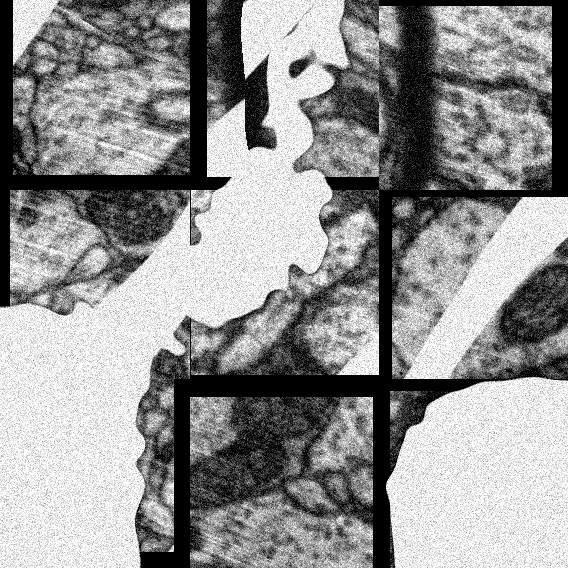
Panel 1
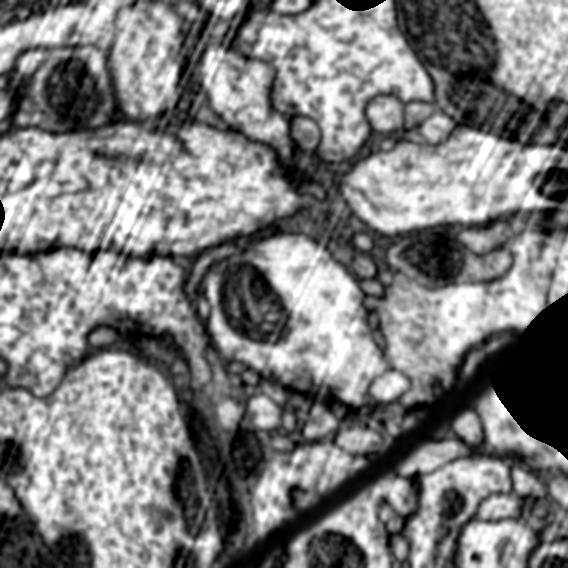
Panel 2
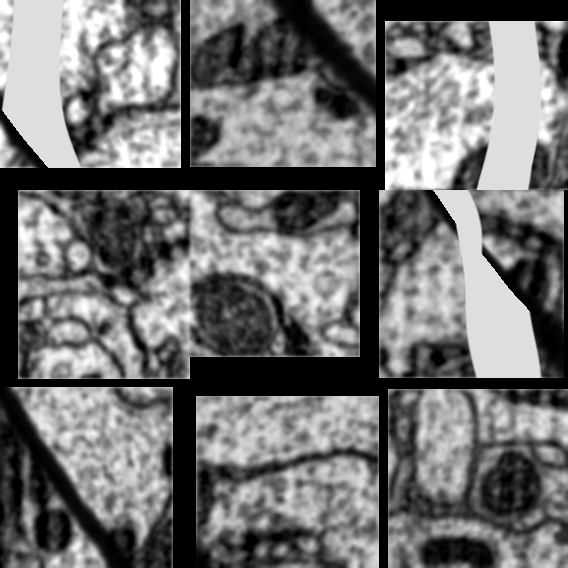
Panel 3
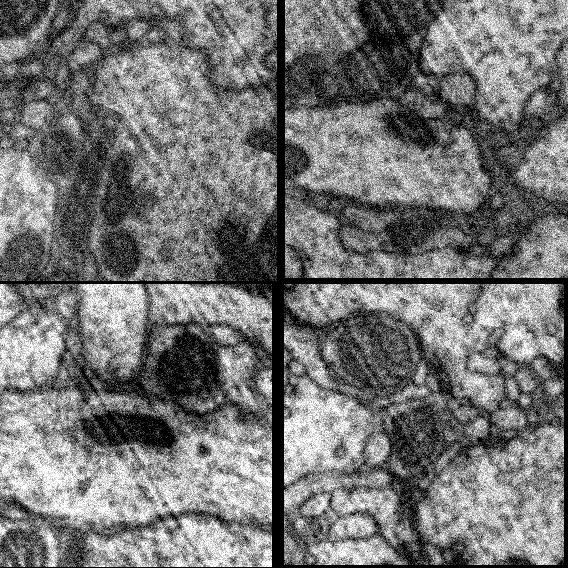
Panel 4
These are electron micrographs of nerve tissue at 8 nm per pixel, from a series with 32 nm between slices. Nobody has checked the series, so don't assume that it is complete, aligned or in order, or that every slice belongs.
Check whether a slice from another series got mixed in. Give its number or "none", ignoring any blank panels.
none

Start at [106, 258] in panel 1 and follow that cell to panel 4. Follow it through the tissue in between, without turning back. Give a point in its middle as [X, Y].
[377, 451]

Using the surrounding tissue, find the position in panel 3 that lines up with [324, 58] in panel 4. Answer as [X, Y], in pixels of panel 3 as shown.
[252, 26]

